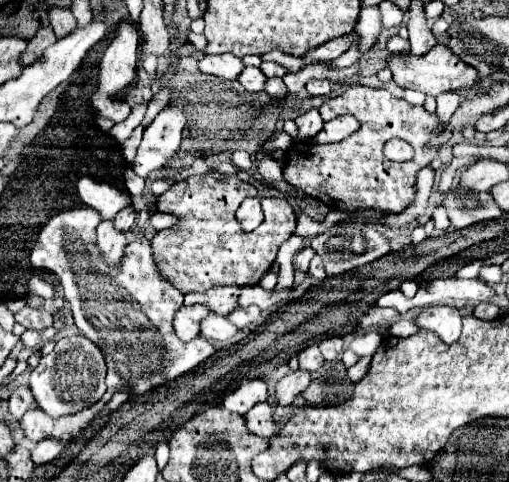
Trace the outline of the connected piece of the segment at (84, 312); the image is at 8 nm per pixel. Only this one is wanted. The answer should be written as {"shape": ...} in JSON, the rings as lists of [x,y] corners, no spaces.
{"shape":[[[79,206],[79,208],[59,212],[41,230],[31,250],[31,264],[35,268],[45,268],[57,274],[65,290],[65,298],[71,304],[73,318],[79,332],[89,340],[93,340],[105,356],[107,388],[111,388],[113,392],[143,396],[155,390],[157,386],[173,382],[175,378],[197,368],[201,362],[205,362],[205,358],[213,354],[215,348],[203,336],[197,336],[189,342],[183,342],[177,338],[171,324],[173,324],[175,310],[183,304],[183,294],[167,278],[163,278],[151,254],[151,244],[147,240],[141,238],[128,243],[119,266],[108,266],[105,262],[101,262],[101,254],[97,254],[97,244],[95,244],[95,228],[99,222],[101,222],[99,212],[89,206]]]}

